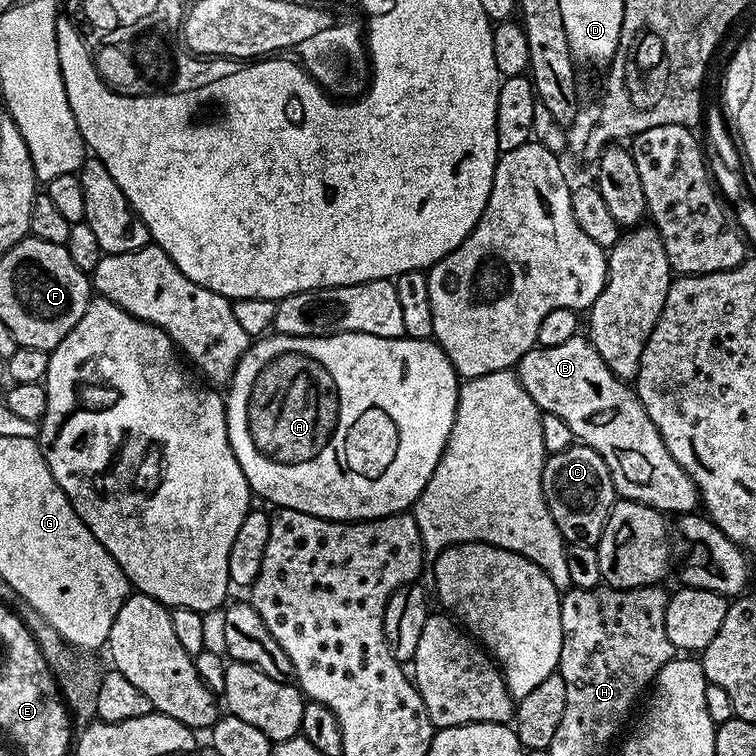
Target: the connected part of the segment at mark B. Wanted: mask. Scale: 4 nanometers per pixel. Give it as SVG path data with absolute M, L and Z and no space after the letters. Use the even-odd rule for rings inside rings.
M577 334L562 342L562 346L534 347L522 354L514 371L526 394L530 394L530 398L534 398L534 402L540 407L541 413L558 414L558 418L562 418L562 422L570 426L573 437L579 443L602 454L602 462L606 462L616 491L623 499L657 508L665 514L692 514L697 511L700 494L696 491L694 482L684 473L682 466L674 462L670 450L666 450L666 442L662 442L654 422L650 422L650 414L646 414L635 391L625 381L618 379L602 362L591 340Z

